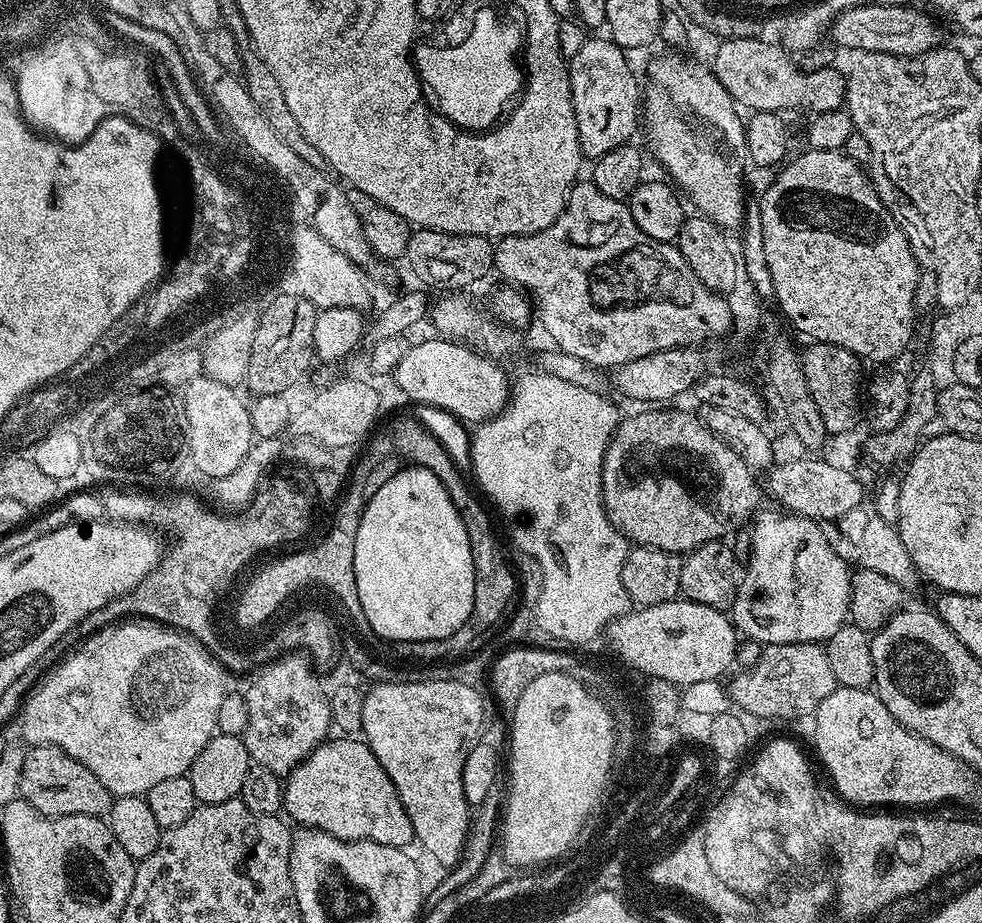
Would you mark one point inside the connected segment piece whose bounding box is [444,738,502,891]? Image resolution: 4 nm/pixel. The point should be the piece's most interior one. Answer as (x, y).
(480, 771)

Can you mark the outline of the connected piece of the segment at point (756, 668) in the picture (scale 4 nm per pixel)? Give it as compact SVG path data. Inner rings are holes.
M770 644L761 647L752 667L735 674L732 685L728 684L726 688L731 703L741 713L749 717L761 716L764 720L788 720L791 716L815 713L818 705L838 687L825 649L820 644Z

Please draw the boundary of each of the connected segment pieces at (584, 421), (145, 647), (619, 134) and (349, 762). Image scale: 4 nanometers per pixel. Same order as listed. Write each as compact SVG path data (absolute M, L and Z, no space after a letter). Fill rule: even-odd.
M539 370L524 372L520 377L513 379L510 384L510 395L507 404L490 420L485 420L471 433L471 471L476 471L476 480L484 487L484 492L500 507L500 512L512 523L512 536L516 544L525 552L525 557L539 557L540 563L544 565L544 595L542 595L539 606L540 624L553 632L556 636L568 638L568 646L578 646L587 640L592 640L596 635L603 633L612 621L629 611L630 601L626 590L622 586L622 566L626 562L630 551L630 542L610 522L610 518L604 509L602 498L602 466L606 446L610 438L616 432L618 415L616 408L608 401L605 394L594 394L594 390L582 390L582 386L574 386L570 382L562 382L562 378L554 378L554 374L546 374Z
M128 618L123 622L107 624L93 636L85 636L79 641L78 647L67 653L57 664L60 665L53 672L48 670L43 673L39 683L24 698L18 713L18 725L20 724L20 732L25 740L23 743L28 746L49 744L62 749L66 754L70 754L70 758L82 762L82 766L86 766L86 770L90 770L90 774L94 774L94 778L98 778L98 782L102 782L102 786L106 786L106 790L110 790L113 797L144 796L150 790L150 786L155 786L157 782L185 775L192 767L194 758L202 754L202 746L206 746L206 742L210 742L213 736L217 735L218 709L222 706L222 698L226 691L226 674L215 668L213 656L206 654L206 650L200 649L191 636L179 630L173 630L159 622L149 622L144 618Z
M588 39L568 64L580 151L589 158L610 154L610 150L629 143L638 132L638 80L632 77L632 68L624 57L625 49L611 39L603 39Z
M329 738L324 741L324 743L319 744L318 747L316 747L313 752L306 757L304 762L302 764L299 764L299 766L293 770L293 772L289 772L286 777L286 783L283 785L283 811L286 813L289 812L290 815L293 816L294 819L297 820L297 825L300 826L307 826L310 828L317 828L320 832L325 832L326 834L330 834L334 838L338 838L339 840L369 840L370 842L378 842L382 846L394 846L395 848L402 848L407 849L409 845L413 843L414 837L412 835L412 823L410 822L410 818L406 814L406 810L402 806L402 802L398 798L398 790L394 786L394 782L390 782L390 778L386 774L386 770L382 770L382 762L378 762L378 758L374 758L374 754L371 750L369 750L368 745L364 743L363 739L360 738L336 738L340 740L335 740L335 738Z

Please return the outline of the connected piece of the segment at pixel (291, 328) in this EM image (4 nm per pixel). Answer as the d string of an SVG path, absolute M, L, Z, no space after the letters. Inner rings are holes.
M302 297L293 299L276 300L272 305L271 311L264 316L264 322L260 326L260 332L257 332L255 351L252 352L251 373L246 378L246 388L252 391L256 396L265 396L266 394L284 394L292 388L308 372L308 367L314 364L316 351L314 350L314 322L316 321L317 308L309 300Z

